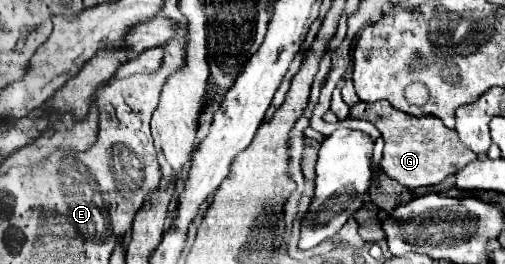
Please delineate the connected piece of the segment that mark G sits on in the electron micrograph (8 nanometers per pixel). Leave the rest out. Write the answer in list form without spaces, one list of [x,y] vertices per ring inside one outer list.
[[[357,102],[349,110],[349,118],[369,120],[375,124],[375,128],[381,132],[385,140],[383,158],[381,158],[381,170],[397,180],[399,184],[407,188],[419,188],[419,186],[431,186],[439,184],[451,174],[457,174],[463,166],[473,162],[477,154],[473,154],[465,144],[459,142],[459,136],[455,130],[449,130],[439,122],[435,116],[423,116],[415,118],[405,112],[399,112],[391,108],[387,102]]]

